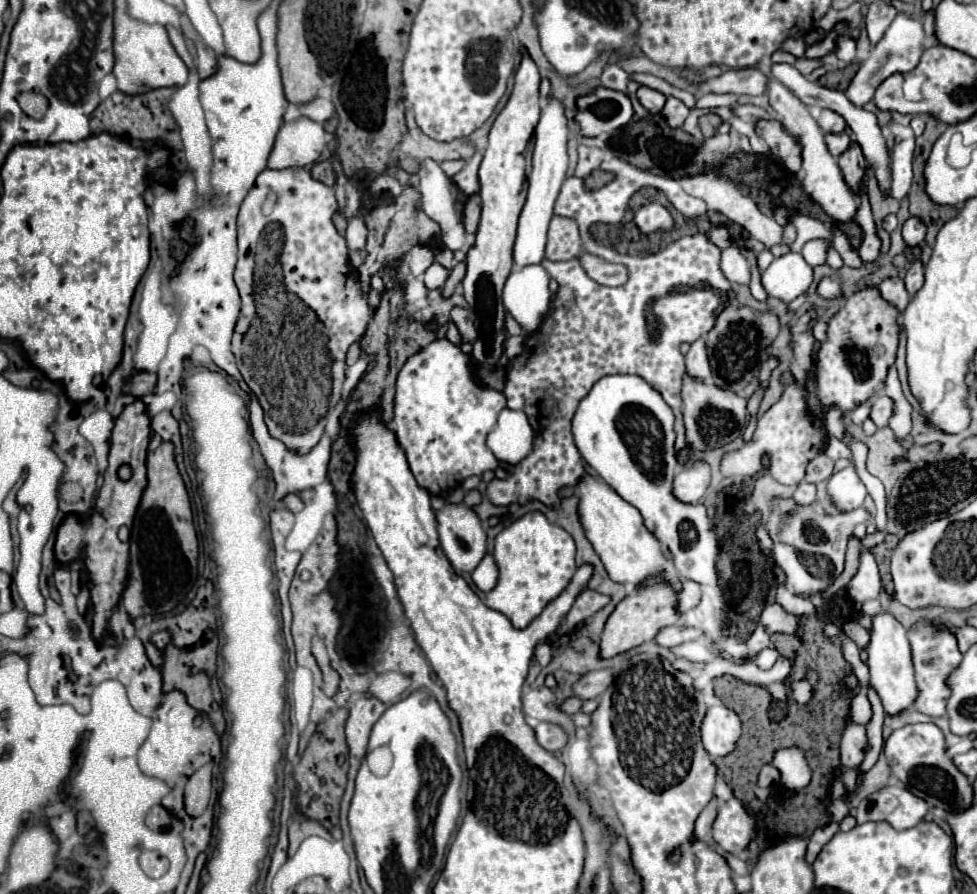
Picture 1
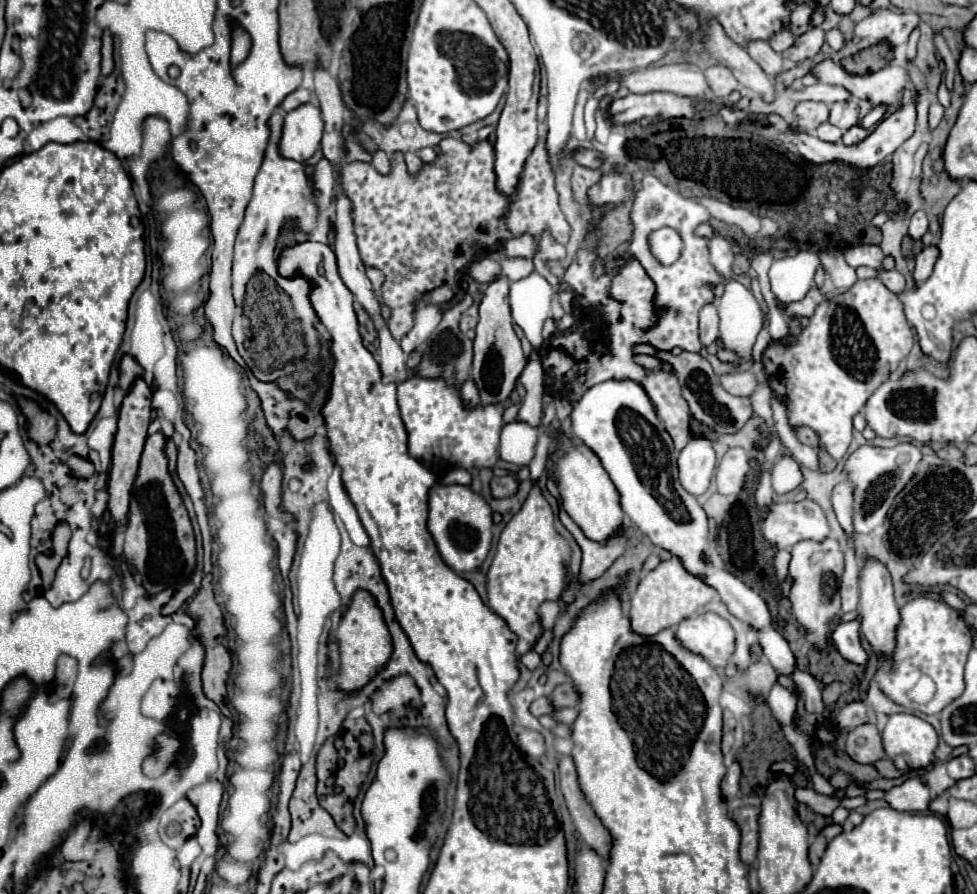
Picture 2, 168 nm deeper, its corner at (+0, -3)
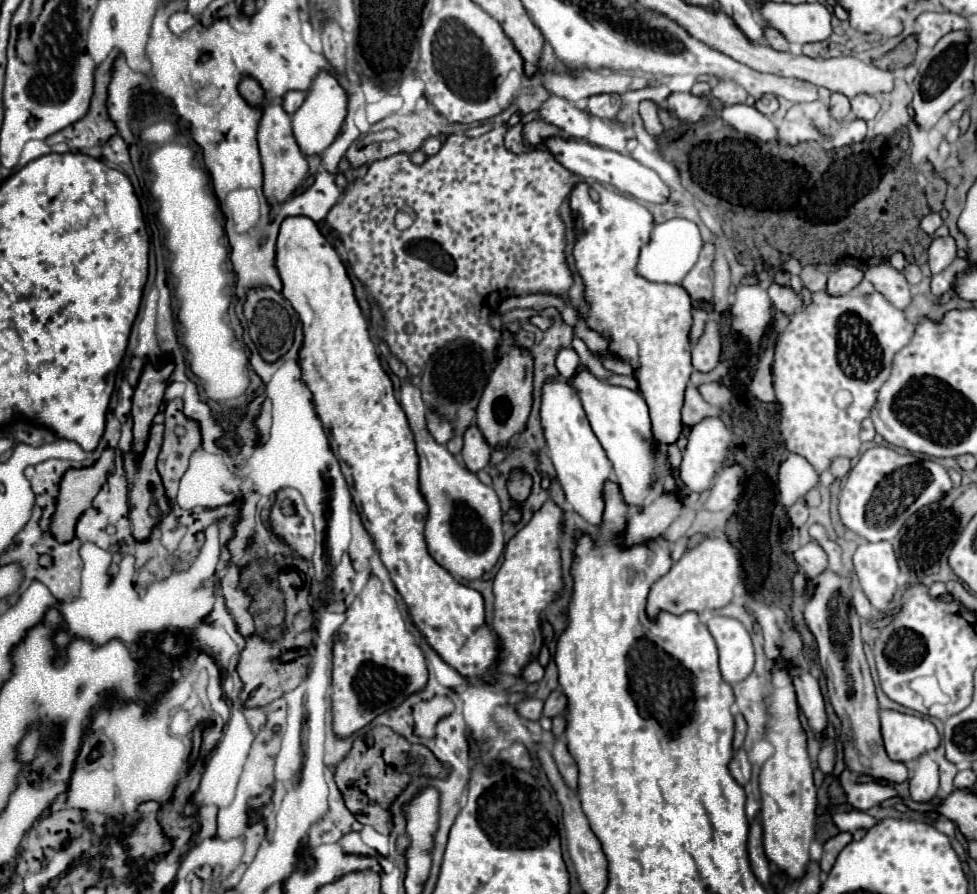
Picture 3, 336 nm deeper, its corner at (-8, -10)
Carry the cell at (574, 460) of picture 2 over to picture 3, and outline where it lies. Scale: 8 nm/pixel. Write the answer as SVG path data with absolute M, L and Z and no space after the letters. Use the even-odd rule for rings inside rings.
M548 380L544 384L540 418L548 442L550 460L556 468L558 482L562 484L562 490L566 494L566 502L590 526L598 528L602 524L602 514L604 514L604 484L608 480L616 482L616 475L602 444L590 430L576 388L566 382Z

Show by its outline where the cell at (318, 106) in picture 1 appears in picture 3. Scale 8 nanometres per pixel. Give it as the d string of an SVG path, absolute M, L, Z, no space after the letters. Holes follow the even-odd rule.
M292 90L292 92L288 92L286 96L284 96L284 100L282 100L282 106L284 106L284 110L292 116L298 108L300 108L300 104L306 100L306 94L304 92L298 92L298 90Z

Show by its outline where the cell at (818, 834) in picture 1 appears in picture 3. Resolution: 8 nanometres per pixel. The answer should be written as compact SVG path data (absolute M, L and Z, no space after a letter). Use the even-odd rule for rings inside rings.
M840 832L840 834L836 834L834 838L830 838L830 840L824 844L824 854L822 854L822 860L820 860L820 870L822 870L824 874L830 872L830 868L832 868L834 862L836 862L836 856L840 854L840 850L842 850L848 842L852 842L852 834Z

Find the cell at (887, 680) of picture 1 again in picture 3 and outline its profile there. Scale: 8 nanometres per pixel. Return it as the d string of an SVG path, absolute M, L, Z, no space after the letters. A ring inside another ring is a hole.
M866 542L854 554L860 588L874 608L888 608L898 590L898 562L890 542Z

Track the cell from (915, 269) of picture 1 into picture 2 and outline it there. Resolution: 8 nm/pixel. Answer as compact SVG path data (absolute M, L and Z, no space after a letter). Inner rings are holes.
M928 245L928 247L924 247L918 253L918 257L916 257L916 269L912 273L914 281L924 283L932 275L932 269L934 269L934 263L936 263L938 255L940 255L940 251L936 249L936 245Z

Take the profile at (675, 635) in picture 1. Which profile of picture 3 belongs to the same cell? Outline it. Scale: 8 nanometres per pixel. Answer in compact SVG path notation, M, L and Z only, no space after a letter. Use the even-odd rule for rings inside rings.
M714 616L706 622L718 652L720 652L720 672L728 684L744 680L754 668L754 650L752 640L746 628L726 616Z

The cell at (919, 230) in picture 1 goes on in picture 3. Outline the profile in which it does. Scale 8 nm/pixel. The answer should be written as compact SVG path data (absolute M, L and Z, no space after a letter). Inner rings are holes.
M930 212L928 216L924 216L922 218L922 224L920 224L920 228L928 234L928 236L932 236L940 226L942 226L944 222L942 222L942 218L940 218L940 214L934 214L934 212Z

